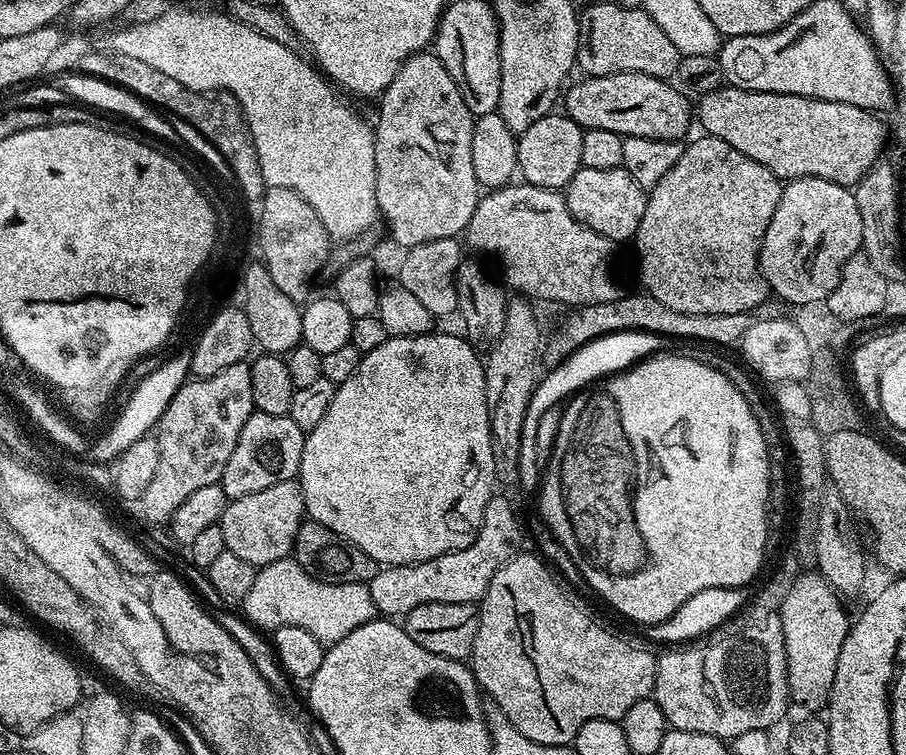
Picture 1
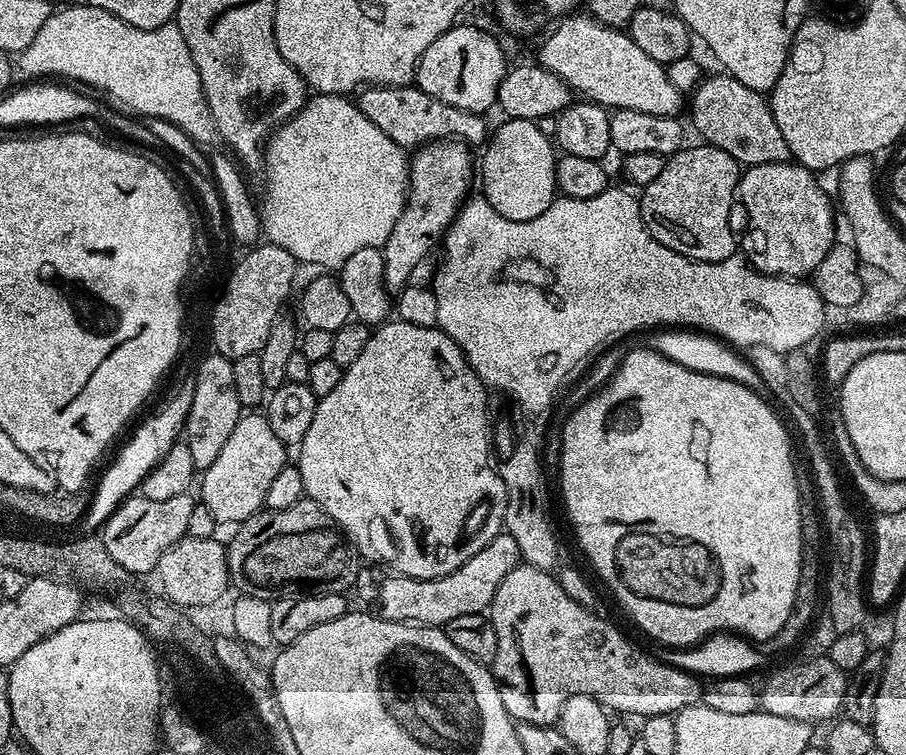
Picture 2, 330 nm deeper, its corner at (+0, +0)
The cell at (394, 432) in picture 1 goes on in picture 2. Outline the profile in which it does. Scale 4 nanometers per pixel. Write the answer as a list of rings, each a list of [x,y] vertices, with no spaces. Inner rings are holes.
[[[398,318],[389,319],[369,335],[362,354],[358,354],[357,360],[350,362],[350,366],[344,369],[338,387],[316,401],[310,430],[306,430],[306,438],[298,446],[298,467],[302,474],[305,497],[322,506],[322,510],[334,518],[336,525],[355,544],[361,557],[373,565],[389,564],[392,567],[389,569],[399,575],[413,576],[419,580],[437,580],[439,576],[458,570],[458,566],[474,558],[474,554],[478,554],[482,546],[491,542],[504,526],[506,486],[494,463],[494,436],[490,431],[490,416],[488,420],[487,394],[484,381],[478,378],[463,350],[439,326],[410,326],[410,322],[402,322]]]

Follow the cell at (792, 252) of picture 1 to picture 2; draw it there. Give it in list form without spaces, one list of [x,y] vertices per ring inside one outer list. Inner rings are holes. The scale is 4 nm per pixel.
[[[798,163],[749,164],[741,171],[738,189],[738,204],[748,215],[748,229],[742,232],[742,252],[749,265],[767,276],[787,276],[808,278],[812,271],[826,258],[836,236],[836,216],[826,193],[816,181],[817,173],[811,168],[803,168]]]

